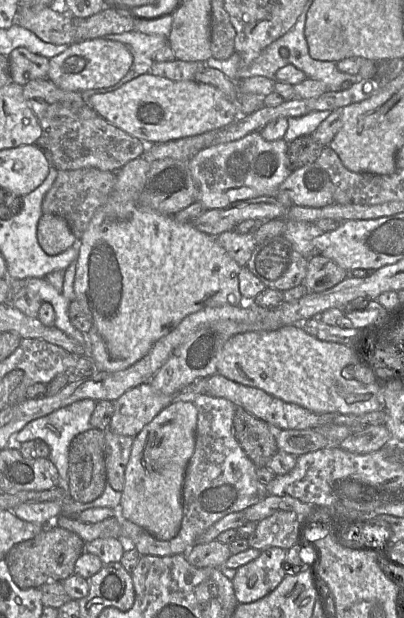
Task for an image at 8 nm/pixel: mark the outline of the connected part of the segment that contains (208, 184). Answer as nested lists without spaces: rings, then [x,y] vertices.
[[[260,132],[210,146],[198,152],[189,161],[191,175],[199,189],[200,201],[206,210],[223,209],[228,205],[259,196],[269,196],[290,174],[285,139],[266,141]]]

